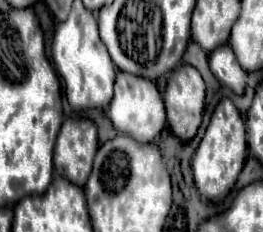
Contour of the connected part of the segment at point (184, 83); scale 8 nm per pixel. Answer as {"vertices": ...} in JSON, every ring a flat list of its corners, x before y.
{"vertices":[[192,65,176,67,166,83,164,105,170,131,188,141,196,135,204,111,204,81]]}

